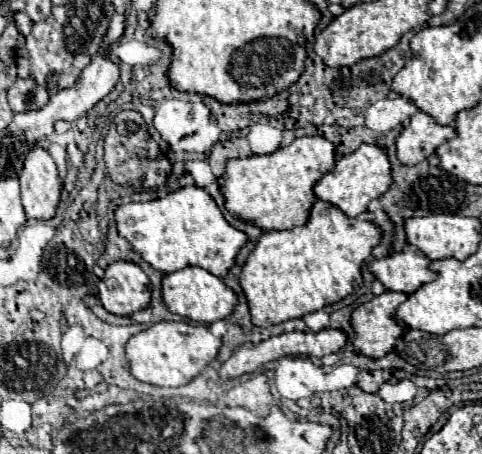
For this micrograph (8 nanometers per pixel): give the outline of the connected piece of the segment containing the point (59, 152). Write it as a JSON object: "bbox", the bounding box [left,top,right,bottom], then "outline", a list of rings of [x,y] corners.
{"bbox":[50,143,66,179],"outline":[[[50,143],[50,153],[52,153],[52,157],[54,157],[54,161],[56,161],[56,165],[58,165],[58,173],[60,173],[60,177],[64,179],[64,173],[66,173],[66,149],[64,147],[60,147],[58,143]]]}

